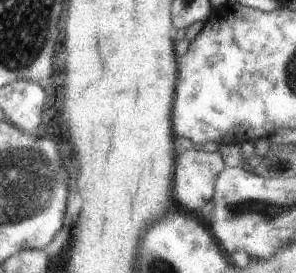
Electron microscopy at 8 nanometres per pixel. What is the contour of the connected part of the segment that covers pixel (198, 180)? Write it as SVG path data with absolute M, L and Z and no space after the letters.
M184 150L174 159L172 173L172 199L177 209L198 210L203 204L213 197L214 180L222 170L224 162L217 151Z

